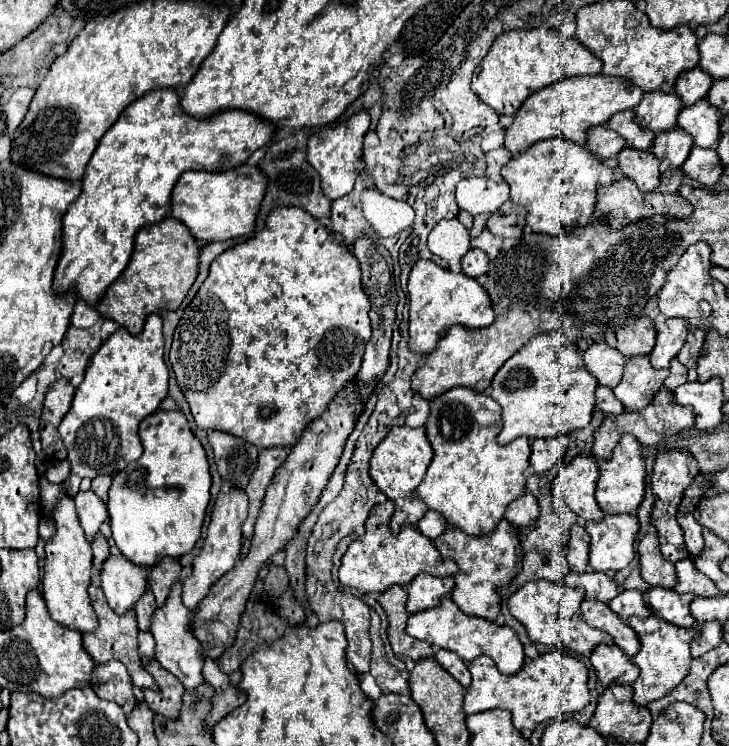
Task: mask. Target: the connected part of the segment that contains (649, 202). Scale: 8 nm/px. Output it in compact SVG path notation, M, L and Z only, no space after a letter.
M622 178L618 182L612 182L610 186L598 188L598 204L594 216L610 216L612 228L620 228L620 224L630 224L634 220L648 218L652 214L668 214L672 218L688 218L692 214L692 204L684 200L680 194L662 194L662 192L643 193L632 180Z

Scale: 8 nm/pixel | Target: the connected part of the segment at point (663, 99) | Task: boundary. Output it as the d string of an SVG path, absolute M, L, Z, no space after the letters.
M646 92L636 108L636 116L644 128L650 128L654 134L658 134L676 126L680 110L682 104L676 92Z

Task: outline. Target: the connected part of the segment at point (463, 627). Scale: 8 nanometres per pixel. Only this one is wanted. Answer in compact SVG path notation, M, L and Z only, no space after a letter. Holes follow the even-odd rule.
M444 596L444 600L440 600L440 606L412 614L408 618L406 632L412 638L426 640L428 644L436 644L436 646L444 648L444 650L438 650L438 654L434 658L464 688L468 688L468 684L470 684L470 672L468 672L468 668L466 668L464 662L472 662L480 654L490 656L496 662L496 666L498 666L498 670L502 674L516 674L522 668L522 664L524 664L522 644L520 644L520 640L518 640L518 636L516 636L516 632L512 628L498 626L498 624L494 624L494 622L490 622L486 618L480 618L480 616L468 616L456 604L452 604L452 600L448 596ZM452 652L456 652L462 660L456 654L452 654Z

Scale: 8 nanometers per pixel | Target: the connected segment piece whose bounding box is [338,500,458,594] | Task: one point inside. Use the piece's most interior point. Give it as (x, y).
(379, 559)

